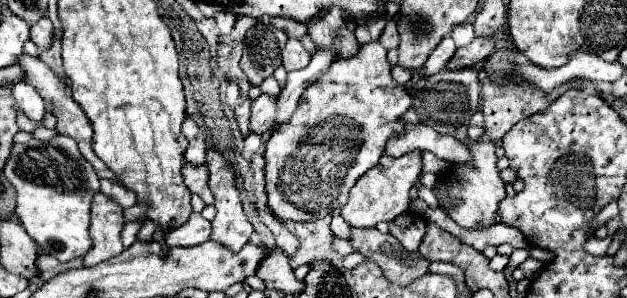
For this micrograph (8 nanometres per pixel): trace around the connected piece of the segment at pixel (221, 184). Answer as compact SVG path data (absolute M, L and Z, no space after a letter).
M208 148L208 152L206 152L206 166L208 166L208 172L210 172L208 186L210 186L210 190L212 190L214 198L216 198L216 202L214 202L216 218L212 220L212 238L210 240L222 242L230 250L240 250L246 242L250 242L250 238L254 234L254 228L252 228L252 224L248 222L248 218L246 218L246 214L242 210L240 192L238 192L236 182L234 182L234 170L224 160L222 152L218 152L216 148Z

